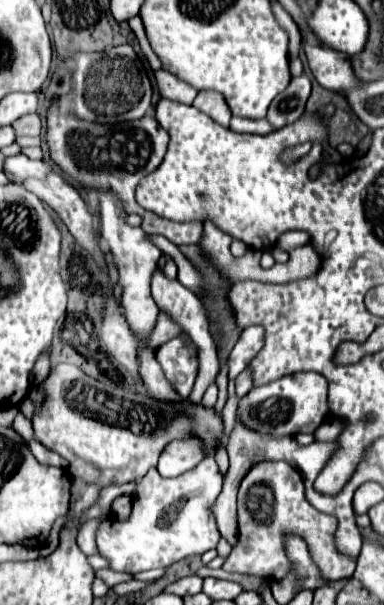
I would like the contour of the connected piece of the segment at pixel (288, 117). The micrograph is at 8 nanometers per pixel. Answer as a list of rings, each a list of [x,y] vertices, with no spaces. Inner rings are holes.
[[[306,75],[292,77],[290,85],[272,101],[268,109],[268,121],[280,129],[302,117],[306,99],[310,95],[310,79]]]

